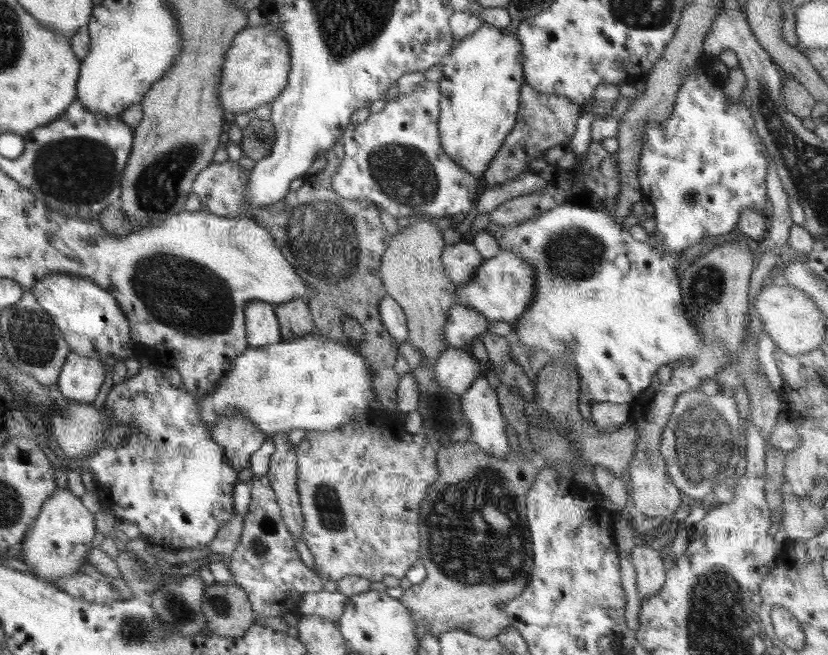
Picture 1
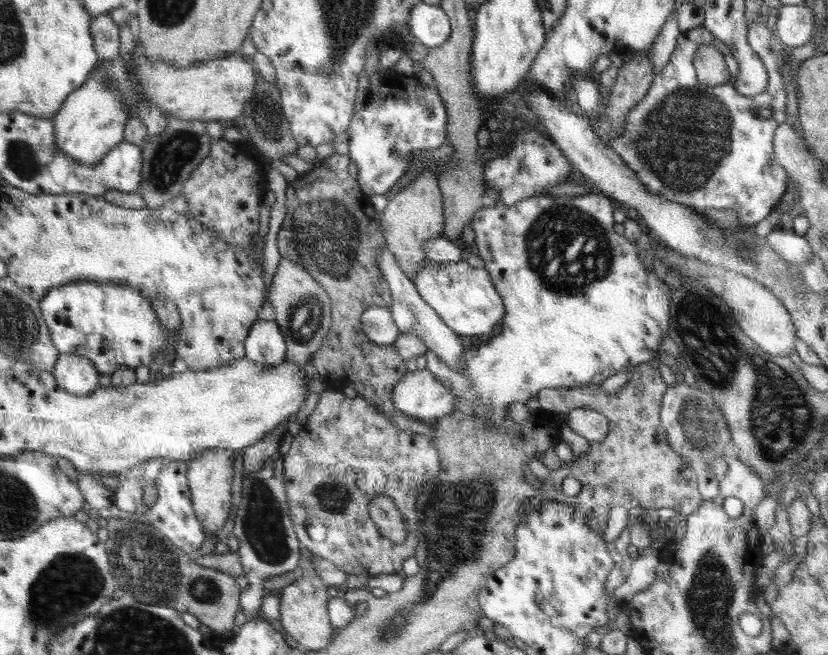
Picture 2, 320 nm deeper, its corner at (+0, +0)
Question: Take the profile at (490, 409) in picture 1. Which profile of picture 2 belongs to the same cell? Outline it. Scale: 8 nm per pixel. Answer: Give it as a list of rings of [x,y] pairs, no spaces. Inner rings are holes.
[[[384,248],[379,252],[378,265],[380,273],[384,277],[384,281],[388,284],[390,294],[392,297],[392,306],[390,306],[390,312],[394,321],[394,324],[398,327],[398,331],[401,335],[414,334],[418,338],[422,339],[422,342],[426,343],[426,347],[432,352],[438,355],[441,361],[449,364],[449,367],[456,367],[460,369],[463,367],[463,352],[464,346],[460,341],[460,335],[454,333],[451,328],[448,328],[444,321],[434,312],[433,308],[430,308],[416,290],[415,284],[408,279],[408,276],[398,268],[396,264],[396,258],[387,249]]]

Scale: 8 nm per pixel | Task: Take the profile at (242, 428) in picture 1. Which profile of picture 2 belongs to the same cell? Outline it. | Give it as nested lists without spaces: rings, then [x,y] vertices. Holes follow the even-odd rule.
[[[214,448],[214,456],[210,458],[212,464],[216,464],[216,468],[206,468],[207,452],[201,453],[196,457],[196,460],[189,462],[187,470],[188,485],[192,496],[192,505],[194,505],[195,516],[202,520],[204,524],[204,533],[215,534],[218,536],[218,531],[224,526],[228,510],[230,510],[230,482],[232,482],[232,474],[234,468],[232,460],[234,460],[234,451],[232,449]]]

